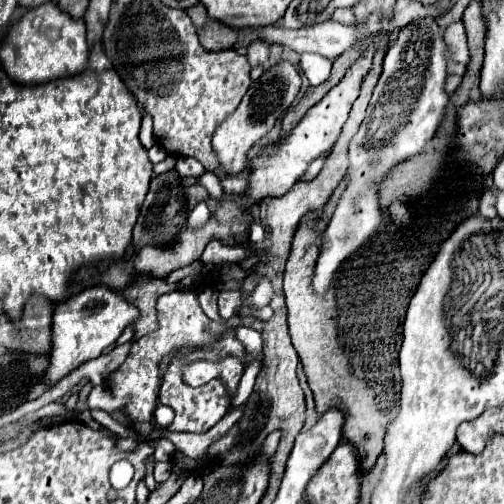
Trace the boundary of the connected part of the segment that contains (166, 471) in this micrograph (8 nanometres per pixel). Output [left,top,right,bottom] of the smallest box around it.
[154,461,172,483]

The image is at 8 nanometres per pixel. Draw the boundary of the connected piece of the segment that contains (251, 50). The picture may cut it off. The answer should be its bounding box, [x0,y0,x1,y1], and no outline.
[246,41,270,67]

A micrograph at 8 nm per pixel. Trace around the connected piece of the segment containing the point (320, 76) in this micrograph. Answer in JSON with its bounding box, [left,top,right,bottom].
[300,53,332,87]

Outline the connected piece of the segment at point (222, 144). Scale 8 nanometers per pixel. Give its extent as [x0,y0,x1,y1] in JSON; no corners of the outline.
[214,61,300,175]

